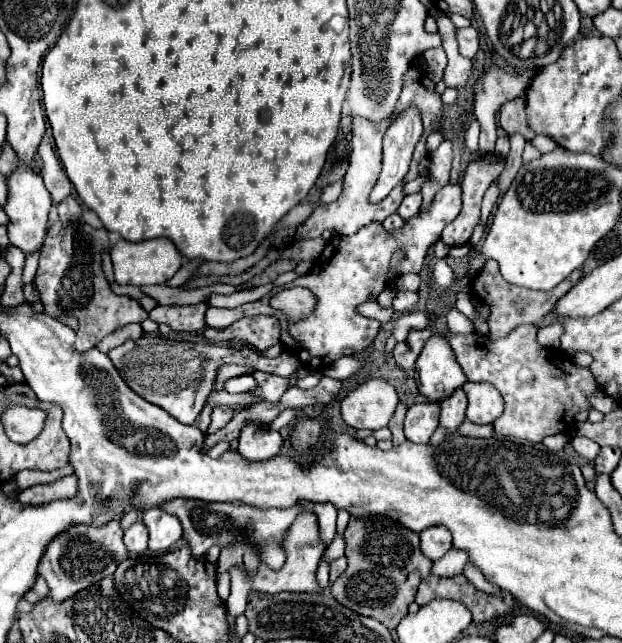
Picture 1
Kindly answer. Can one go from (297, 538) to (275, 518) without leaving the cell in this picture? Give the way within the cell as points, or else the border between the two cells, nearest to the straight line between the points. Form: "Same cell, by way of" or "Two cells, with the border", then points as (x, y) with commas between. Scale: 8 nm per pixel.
Two cells, with the border (261, 562), (272, 569), (272, 571), (279, 571), (284, 566), (284, 563), (287, 561), (284, 539), (288, 529), (300, 513), (310, 511)

